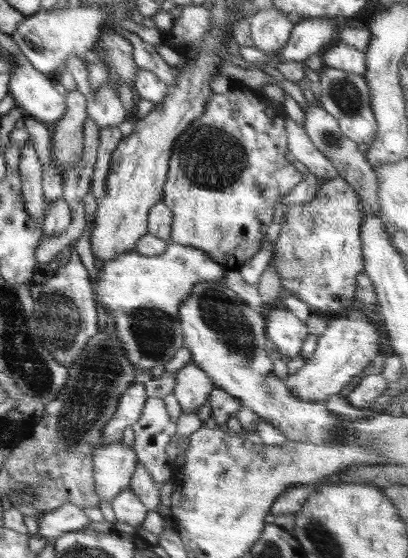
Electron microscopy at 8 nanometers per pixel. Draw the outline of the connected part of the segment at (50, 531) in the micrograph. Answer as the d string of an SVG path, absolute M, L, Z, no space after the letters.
M65 504L52 512L45 512L39 516L37 536L55 538L65 532L82 529L92 521L82 509L73 504Z

